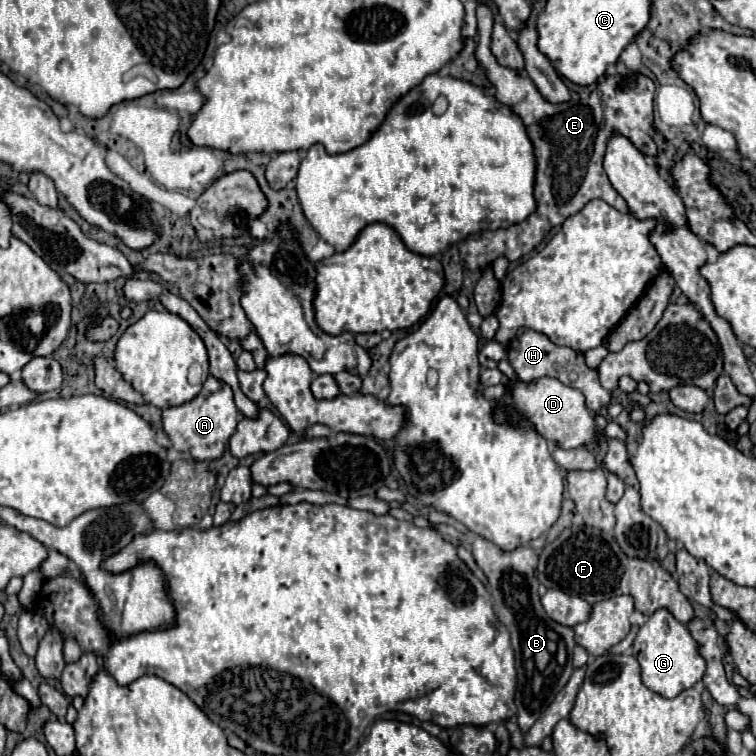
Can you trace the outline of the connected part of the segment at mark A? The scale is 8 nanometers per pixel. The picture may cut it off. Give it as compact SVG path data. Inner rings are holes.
M213 376L207 378L203 384L201 394L175 408L167 408L163 412L163 430L167 432L171 444L179 452L189 452L191 458L197 458L199 462L213 462L219 460L225 454L227 442L233 436L233 430L237 428L237 408L233 402L231 388Z

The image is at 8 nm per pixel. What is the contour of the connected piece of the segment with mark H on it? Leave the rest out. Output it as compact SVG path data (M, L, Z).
M525 330L521 336L517 336L515 340L511 340L511 344L507 346L507 352L509 352L509 364L513 366L513 370L515 370L515 374L517 374L519 380L533 382L533 380L545 378L545 376L557 378L563 384L581 390L585 394L585 402L587 402L589 410L597 412L599 408L609 406L611 392L605 390L599 384L597 370L593 370L593 368L589 368L585 364L585 358L583 358L581 352L577 352L573 348L567 348L567 346L557 346L545 334L535 332L535 330Z

